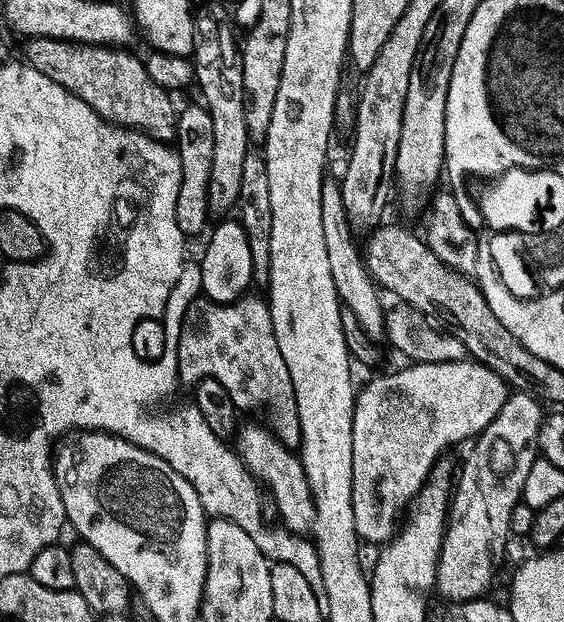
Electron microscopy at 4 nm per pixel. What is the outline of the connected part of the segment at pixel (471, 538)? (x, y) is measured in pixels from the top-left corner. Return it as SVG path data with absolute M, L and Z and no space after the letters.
M520 390L512 393L496 418L474 439L469 456L462 468L460 465L436 572L436 593L439 592L441 597L449 600L447 602L456 604L480 599L488 593L486 591L493 582L495 570L503 558L509 538L511 539L510 522L514 504L520 501L528 471L539 457L538 438L545 419L545 411L540 405L542 403L532 393Z

